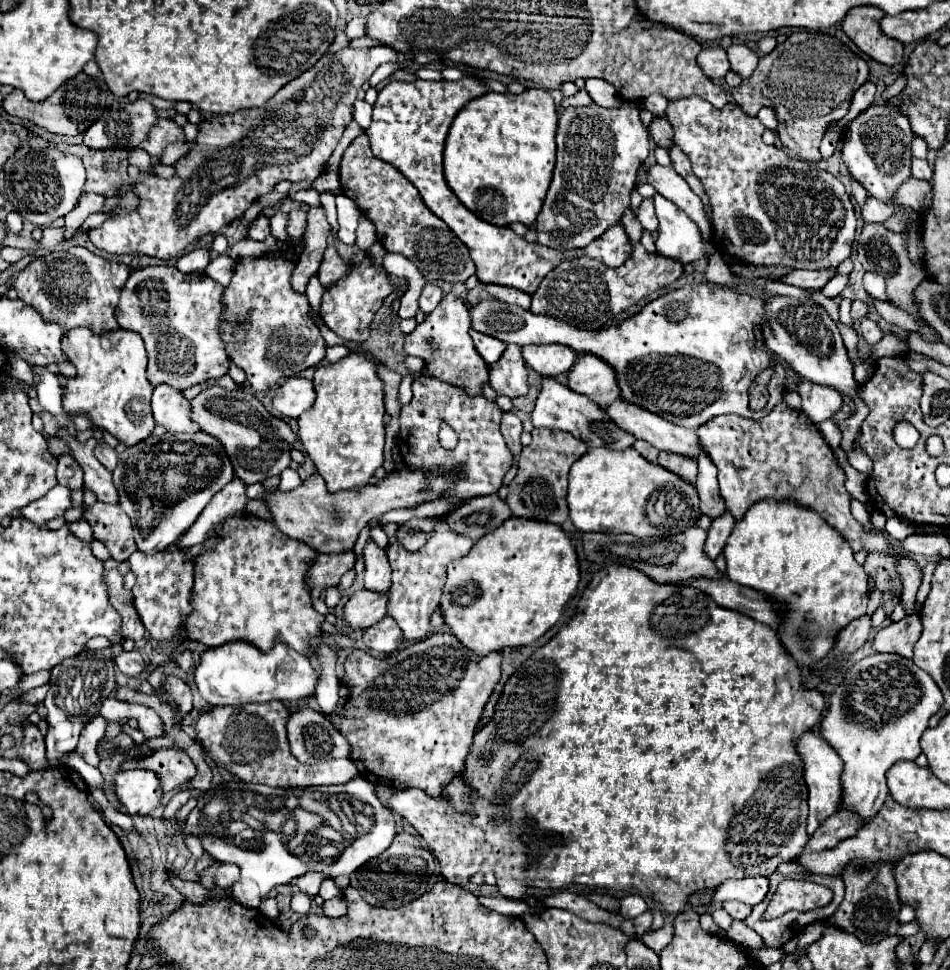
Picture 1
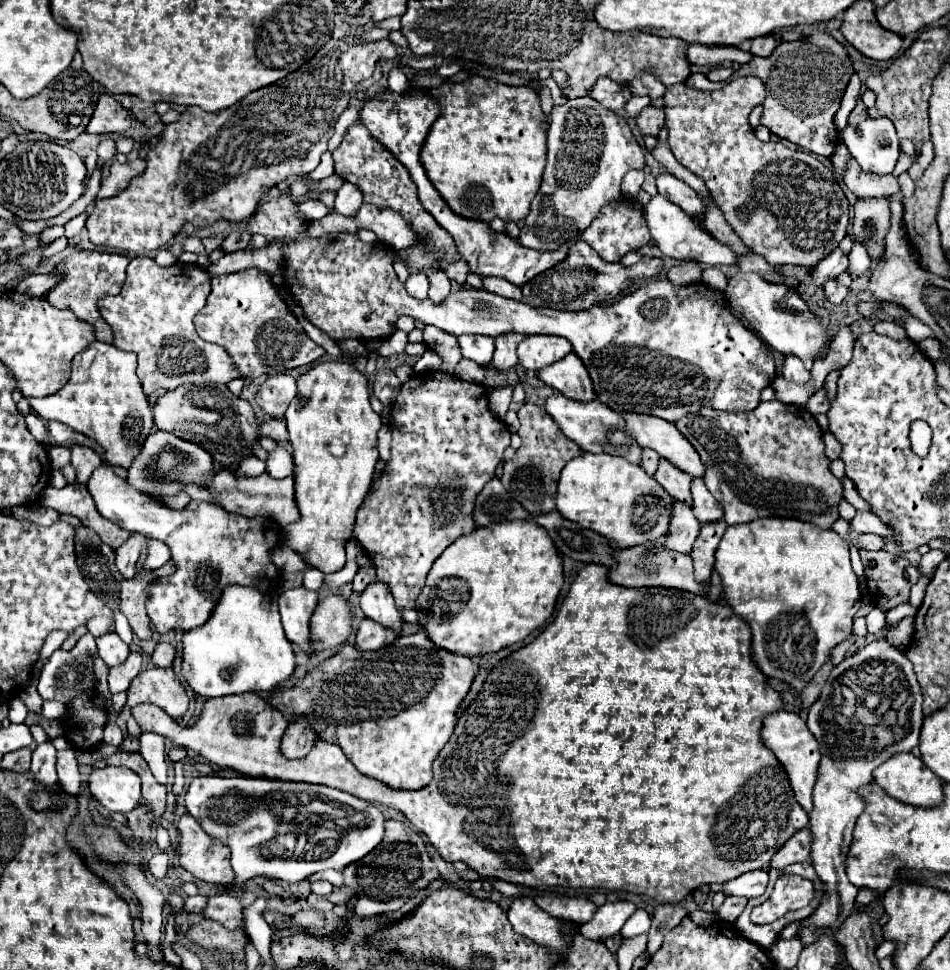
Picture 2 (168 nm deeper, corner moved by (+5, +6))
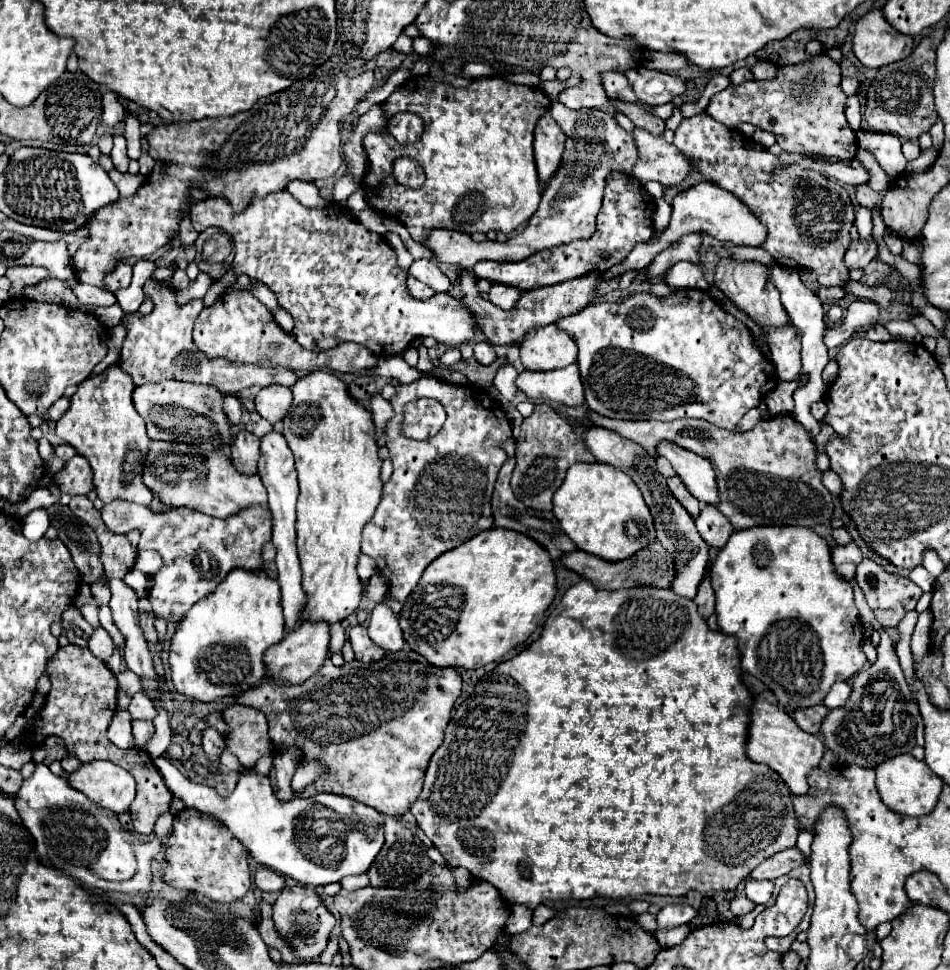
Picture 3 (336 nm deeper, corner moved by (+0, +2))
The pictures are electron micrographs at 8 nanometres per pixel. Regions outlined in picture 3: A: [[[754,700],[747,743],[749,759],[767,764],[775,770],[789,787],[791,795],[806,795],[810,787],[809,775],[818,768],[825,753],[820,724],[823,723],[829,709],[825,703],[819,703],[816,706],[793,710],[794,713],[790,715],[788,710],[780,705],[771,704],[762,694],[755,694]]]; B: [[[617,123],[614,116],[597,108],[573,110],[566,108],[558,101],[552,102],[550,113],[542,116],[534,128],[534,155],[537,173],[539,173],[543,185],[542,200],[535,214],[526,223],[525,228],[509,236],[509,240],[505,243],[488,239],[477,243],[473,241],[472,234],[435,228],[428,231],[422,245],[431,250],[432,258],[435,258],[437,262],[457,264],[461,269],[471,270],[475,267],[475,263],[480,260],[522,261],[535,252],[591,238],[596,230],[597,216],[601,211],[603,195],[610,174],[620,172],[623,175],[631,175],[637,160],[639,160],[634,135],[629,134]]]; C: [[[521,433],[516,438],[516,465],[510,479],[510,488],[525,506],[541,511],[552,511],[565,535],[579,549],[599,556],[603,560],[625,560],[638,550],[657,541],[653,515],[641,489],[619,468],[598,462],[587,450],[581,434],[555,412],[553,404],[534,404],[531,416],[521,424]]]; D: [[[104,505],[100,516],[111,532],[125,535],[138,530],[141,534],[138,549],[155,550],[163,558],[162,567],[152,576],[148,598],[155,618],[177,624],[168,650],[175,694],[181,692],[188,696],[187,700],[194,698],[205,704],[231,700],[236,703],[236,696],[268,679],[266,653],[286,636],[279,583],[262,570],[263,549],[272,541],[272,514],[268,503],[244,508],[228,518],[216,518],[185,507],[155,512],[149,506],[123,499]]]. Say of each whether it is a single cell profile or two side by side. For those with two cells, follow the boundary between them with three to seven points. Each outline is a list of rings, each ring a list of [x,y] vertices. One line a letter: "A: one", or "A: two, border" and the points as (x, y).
A: two, border (792, 715), (792, 719), (802, 729), (819, 735)
B: two, border (550, 112), (552, 119), (559, 126), (565, 138), (558, 166), (543, 186)
C: two, border (596, 461), (578, 461), (566, 470), (562, 481), (552, 496), (552, 510)
D: two, border (261, 570), (248, 570), (236, 567), (206, 598), (199, 599), (178, 622), (178, 625)

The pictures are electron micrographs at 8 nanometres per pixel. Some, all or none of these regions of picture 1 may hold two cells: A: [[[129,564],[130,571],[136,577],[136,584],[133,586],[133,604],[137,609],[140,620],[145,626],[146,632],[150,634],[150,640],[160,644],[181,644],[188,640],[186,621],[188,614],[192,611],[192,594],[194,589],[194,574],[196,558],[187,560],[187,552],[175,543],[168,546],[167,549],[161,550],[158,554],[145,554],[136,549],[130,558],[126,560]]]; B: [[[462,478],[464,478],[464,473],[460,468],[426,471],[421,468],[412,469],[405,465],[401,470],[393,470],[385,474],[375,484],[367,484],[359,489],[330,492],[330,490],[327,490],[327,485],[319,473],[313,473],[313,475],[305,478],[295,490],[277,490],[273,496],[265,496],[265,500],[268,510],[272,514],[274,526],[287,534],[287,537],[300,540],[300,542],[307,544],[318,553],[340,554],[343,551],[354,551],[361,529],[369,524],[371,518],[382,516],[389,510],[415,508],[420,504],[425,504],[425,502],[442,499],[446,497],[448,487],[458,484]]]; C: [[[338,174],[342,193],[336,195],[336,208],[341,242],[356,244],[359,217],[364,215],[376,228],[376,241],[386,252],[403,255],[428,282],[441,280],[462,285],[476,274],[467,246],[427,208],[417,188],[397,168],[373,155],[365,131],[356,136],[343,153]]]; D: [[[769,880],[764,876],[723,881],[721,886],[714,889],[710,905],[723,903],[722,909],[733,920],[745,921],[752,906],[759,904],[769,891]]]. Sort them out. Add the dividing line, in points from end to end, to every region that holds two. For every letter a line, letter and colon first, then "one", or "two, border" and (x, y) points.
A: one
B: one
C: two, border (342, 193), (356, 205), (362, 214)
D: two, border (722, 902), (737, 900), (751, 907)

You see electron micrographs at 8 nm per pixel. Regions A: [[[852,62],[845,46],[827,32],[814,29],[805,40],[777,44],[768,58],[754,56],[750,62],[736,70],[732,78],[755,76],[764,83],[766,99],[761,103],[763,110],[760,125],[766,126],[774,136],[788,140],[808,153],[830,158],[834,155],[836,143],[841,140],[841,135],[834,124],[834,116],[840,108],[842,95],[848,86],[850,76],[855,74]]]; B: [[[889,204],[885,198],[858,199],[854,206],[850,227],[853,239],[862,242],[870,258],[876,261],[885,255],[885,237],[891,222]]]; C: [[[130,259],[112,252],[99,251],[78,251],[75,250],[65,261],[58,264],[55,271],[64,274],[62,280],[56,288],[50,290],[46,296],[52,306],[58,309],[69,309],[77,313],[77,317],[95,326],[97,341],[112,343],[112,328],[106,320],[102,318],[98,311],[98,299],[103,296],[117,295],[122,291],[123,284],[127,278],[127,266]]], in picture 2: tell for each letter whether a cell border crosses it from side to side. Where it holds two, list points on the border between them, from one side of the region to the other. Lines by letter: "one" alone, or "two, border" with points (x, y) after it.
A: one
B: one
C: one

